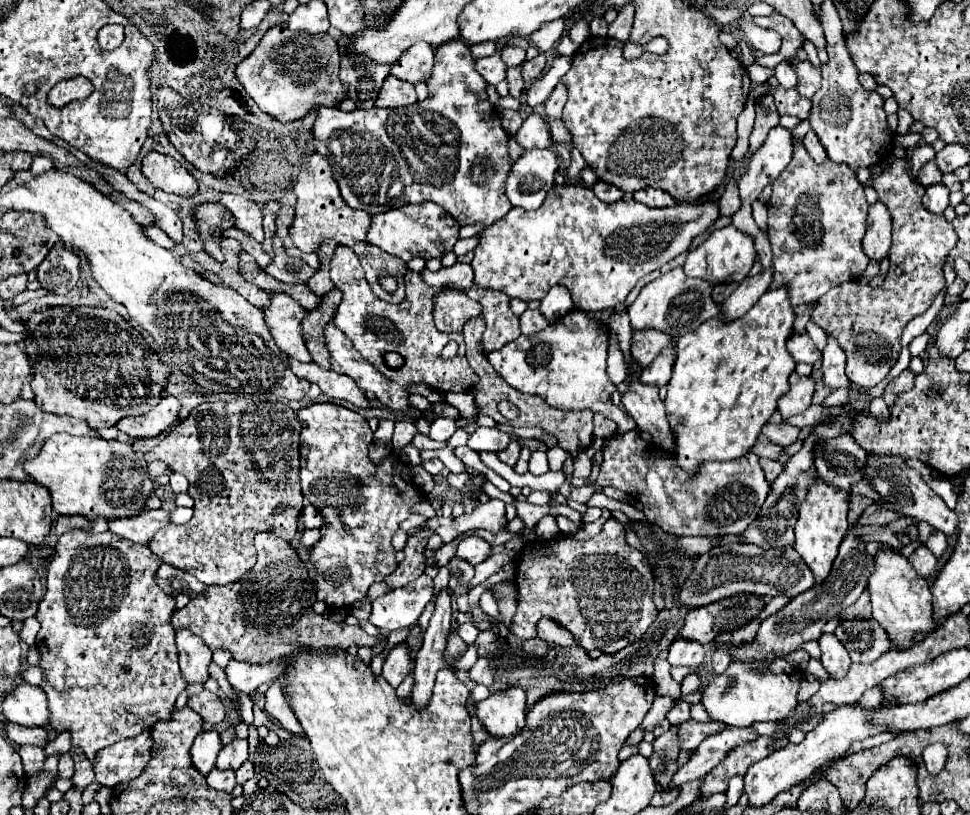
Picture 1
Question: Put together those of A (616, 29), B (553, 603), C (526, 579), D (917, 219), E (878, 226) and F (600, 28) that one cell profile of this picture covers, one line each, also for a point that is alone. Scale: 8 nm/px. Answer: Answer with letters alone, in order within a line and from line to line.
A
B C
D
E
F

